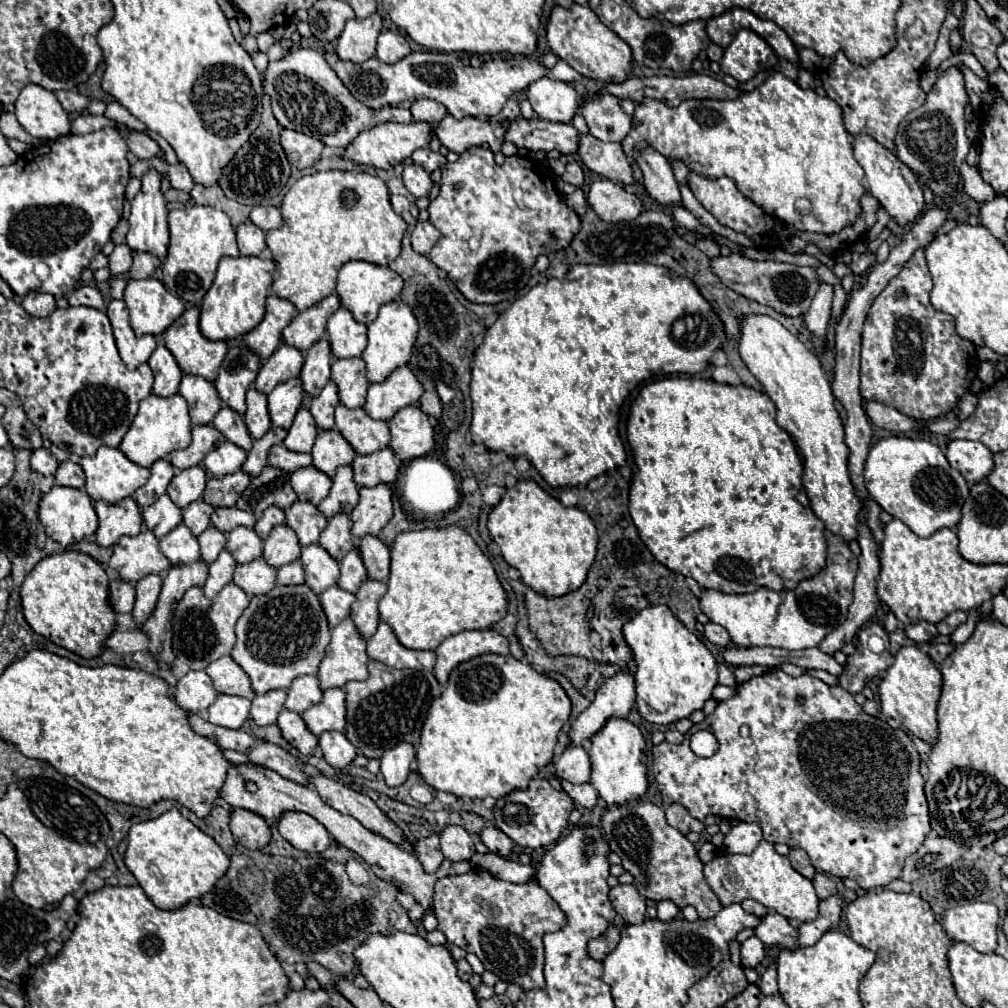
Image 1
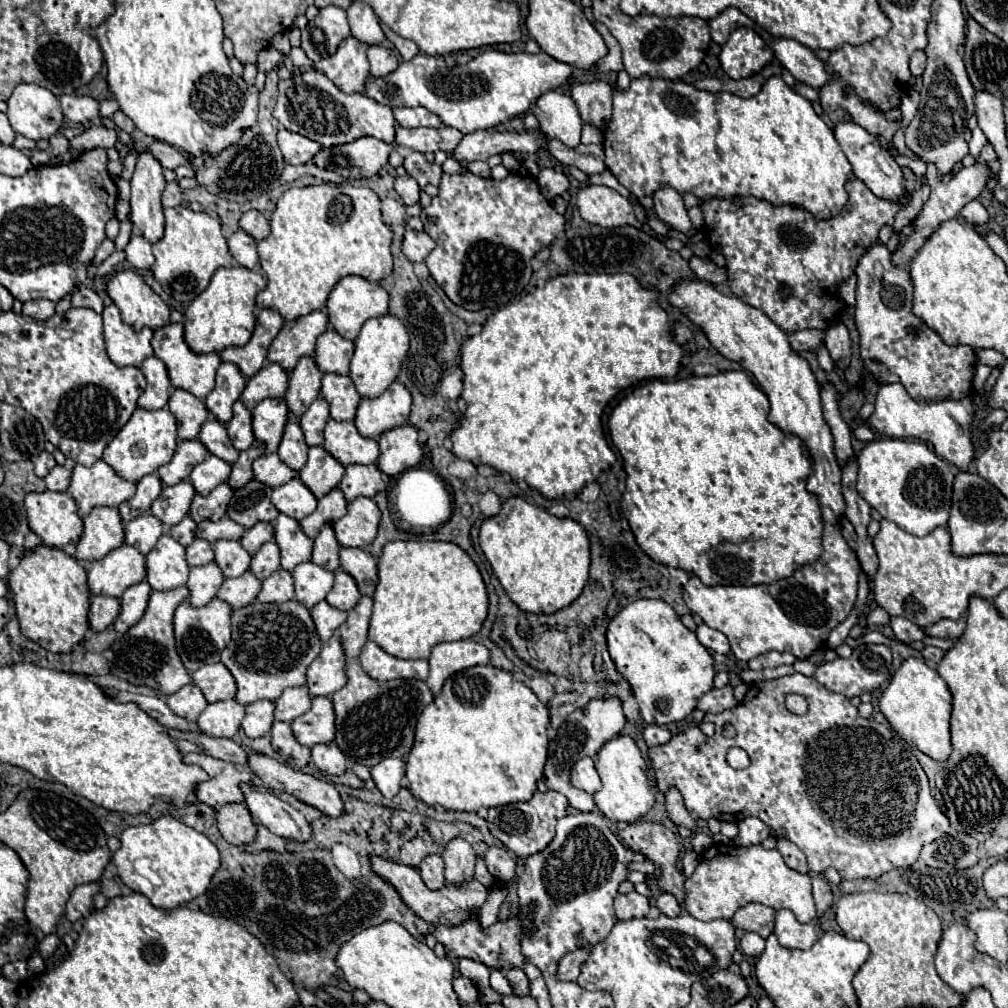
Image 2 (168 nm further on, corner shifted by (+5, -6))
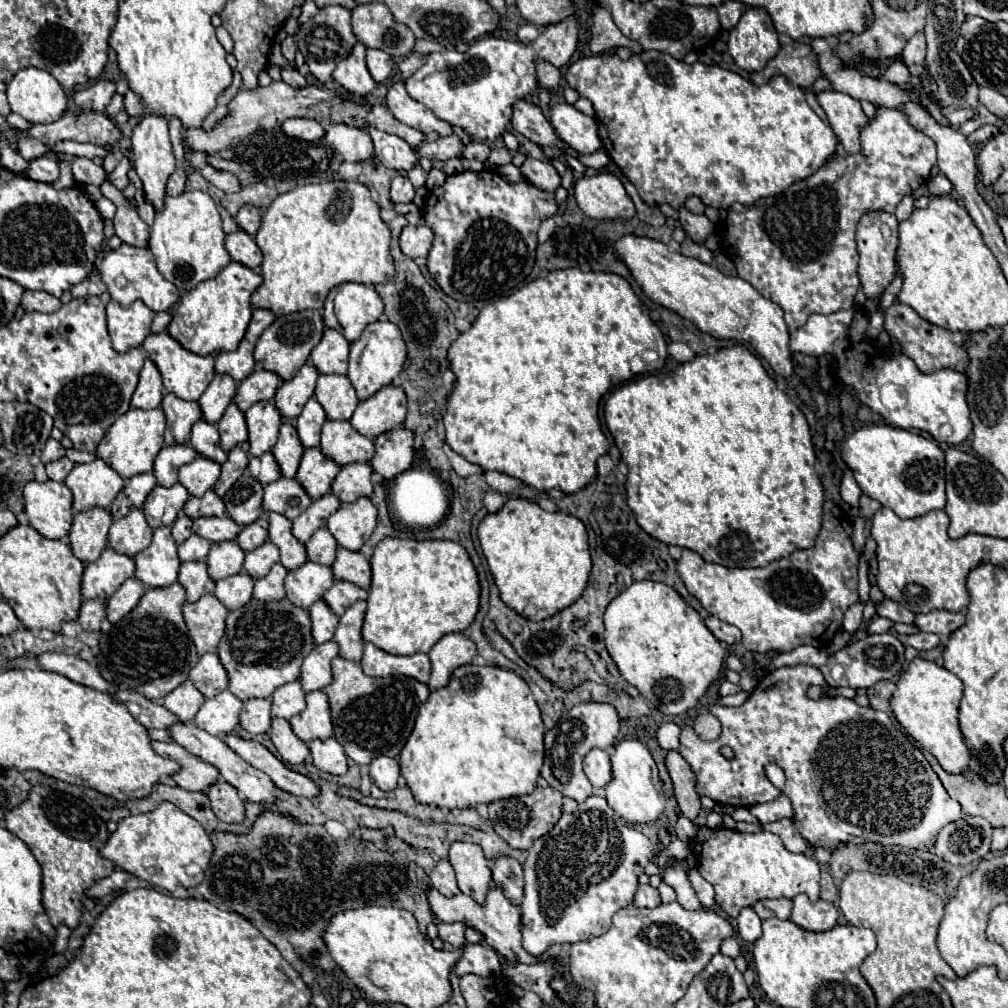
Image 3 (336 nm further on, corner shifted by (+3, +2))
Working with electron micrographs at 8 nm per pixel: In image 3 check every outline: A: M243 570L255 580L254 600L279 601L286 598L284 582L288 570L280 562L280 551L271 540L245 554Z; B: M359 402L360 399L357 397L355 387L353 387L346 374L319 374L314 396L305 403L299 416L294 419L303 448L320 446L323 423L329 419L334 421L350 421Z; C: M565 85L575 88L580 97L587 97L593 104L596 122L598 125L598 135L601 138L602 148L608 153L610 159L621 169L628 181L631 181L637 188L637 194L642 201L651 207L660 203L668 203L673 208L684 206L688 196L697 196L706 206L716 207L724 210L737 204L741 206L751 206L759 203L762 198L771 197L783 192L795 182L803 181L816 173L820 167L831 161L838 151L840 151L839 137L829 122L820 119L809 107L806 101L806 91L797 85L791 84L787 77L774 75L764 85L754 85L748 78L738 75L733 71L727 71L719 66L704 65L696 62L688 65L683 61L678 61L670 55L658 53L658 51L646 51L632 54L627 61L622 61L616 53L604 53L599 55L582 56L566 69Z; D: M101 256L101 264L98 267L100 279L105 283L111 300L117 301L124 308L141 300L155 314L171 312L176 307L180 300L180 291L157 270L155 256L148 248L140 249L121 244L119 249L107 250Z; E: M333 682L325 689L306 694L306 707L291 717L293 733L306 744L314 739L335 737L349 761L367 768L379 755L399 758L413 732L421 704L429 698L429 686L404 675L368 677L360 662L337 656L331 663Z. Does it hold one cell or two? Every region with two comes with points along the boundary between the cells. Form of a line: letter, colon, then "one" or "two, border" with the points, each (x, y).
A: two, border (280, 562), (277, 562), (264, 575), (255, 580)
B: two, border (314, 395), (314, 398), (322, 406), (327, 420)
C: one
D: one
E: two, border (322, 689), (327, 695), (330, 707), (333, 735)

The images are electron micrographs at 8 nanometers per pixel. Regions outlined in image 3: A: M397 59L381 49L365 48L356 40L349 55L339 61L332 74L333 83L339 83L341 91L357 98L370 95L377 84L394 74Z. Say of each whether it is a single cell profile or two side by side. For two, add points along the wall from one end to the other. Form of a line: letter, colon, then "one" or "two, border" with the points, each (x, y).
A: two, border (366, 48), (366, 67), (377, 83)

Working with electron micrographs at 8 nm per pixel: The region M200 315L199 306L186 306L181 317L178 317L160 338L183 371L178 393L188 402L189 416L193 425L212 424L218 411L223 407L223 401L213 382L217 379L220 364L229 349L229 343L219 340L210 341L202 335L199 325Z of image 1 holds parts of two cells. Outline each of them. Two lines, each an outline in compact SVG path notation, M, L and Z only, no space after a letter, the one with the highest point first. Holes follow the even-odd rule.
M188 305L181 317L178 317L164 333L162 333L161 340L168 348L168 351L174 355L176 362L183 374L198 375L214 382L217 379L218 371L222 360L226 357L229 343L225 341L210 341L202 335L200 331L200 308L199 306Z
M183 374L178 393L188 402L193 425L212 424L223 407L223 401L213 382L198 375Z

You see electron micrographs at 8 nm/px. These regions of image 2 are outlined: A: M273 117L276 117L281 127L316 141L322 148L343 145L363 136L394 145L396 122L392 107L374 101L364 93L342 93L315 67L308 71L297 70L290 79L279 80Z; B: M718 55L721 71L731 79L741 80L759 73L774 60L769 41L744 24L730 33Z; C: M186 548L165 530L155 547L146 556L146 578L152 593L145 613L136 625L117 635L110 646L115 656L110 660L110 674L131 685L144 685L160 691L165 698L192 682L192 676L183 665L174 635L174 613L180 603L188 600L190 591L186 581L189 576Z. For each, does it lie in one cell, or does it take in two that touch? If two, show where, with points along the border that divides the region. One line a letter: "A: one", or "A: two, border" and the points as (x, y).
A: one
B: one
C: two, border (185, 586), (177, 586), (168, 590), (152, 590)

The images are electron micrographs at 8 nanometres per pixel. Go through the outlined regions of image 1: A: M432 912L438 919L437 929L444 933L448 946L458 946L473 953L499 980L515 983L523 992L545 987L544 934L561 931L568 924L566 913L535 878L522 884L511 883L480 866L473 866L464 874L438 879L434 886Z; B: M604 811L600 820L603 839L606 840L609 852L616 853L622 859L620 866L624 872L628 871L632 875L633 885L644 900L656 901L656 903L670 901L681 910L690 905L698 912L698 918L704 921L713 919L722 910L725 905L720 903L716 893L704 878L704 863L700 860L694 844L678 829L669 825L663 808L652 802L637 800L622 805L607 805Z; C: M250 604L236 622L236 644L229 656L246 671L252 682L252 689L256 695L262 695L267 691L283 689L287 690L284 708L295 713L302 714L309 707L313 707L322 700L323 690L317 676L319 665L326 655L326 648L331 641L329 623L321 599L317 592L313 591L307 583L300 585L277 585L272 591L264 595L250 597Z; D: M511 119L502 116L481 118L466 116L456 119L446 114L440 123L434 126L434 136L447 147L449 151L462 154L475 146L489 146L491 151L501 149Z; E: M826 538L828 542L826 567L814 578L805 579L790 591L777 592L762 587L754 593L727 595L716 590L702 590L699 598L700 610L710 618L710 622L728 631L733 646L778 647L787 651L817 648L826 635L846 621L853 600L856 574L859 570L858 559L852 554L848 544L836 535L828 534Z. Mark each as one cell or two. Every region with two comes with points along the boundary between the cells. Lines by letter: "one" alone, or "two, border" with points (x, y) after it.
A: one
B: one
C: two, border (316, 675), (300, 674), (286, 689)
D: one
E: one

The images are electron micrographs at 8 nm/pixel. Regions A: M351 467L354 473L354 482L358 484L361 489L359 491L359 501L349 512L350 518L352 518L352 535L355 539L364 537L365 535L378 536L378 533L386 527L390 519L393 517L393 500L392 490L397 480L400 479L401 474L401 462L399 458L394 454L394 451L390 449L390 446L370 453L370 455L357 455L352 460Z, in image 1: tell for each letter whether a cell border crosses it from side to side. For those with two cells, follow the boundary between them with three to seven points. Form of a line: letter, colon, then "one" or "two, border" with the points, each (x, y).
A: two, border (361, 487), (373, 486), (380, 482), (385, 482), (393, 487)

